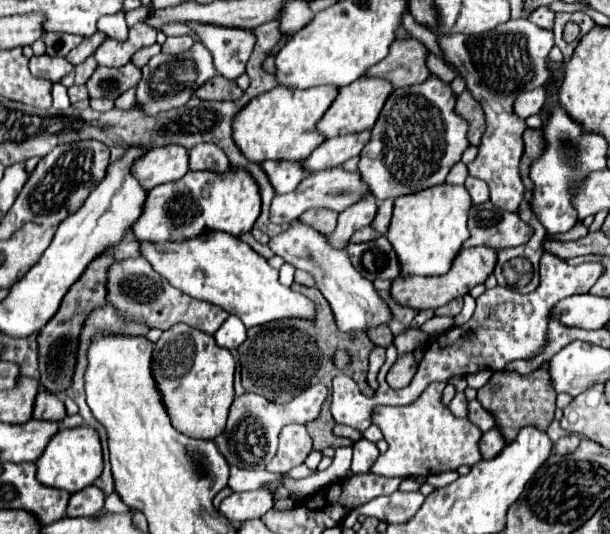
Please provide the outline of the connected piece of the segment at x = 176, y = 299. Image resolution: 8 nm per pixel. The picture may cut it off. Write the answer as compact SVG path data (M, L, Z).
M129 257L123 261L113 261L107 269L107 301L125 321L145 323L151 329L169 329L175 323L187 323L199 331L215 335L215 331L223 325L229 317L227 311L185 295L183 291L175 289L167 279L157 275L153 267L143 257Z

